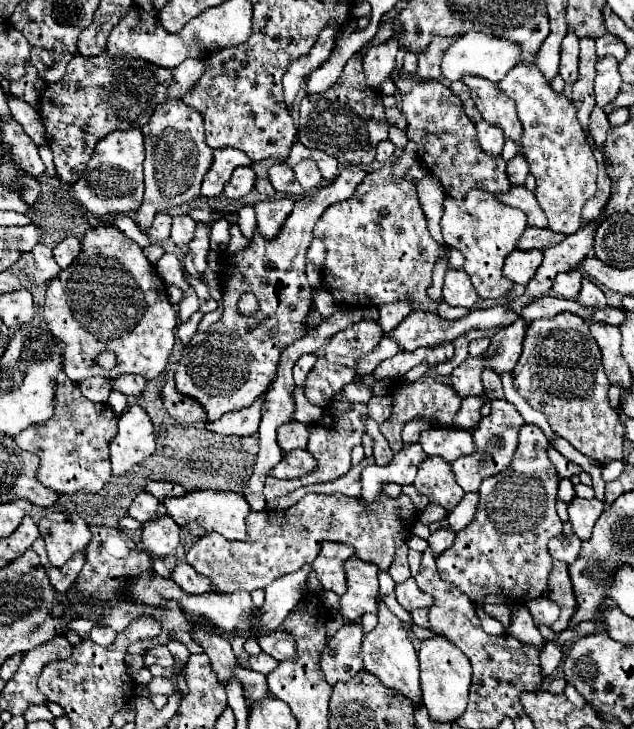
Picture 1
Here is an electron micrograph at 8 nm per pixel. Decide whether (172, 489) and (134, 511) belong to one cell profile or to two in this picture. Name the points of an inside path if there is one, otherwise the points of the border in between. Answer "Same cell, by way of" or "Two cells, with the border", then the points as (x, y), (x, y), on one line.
Two cells, with the border (145, 489), (149, 491), (151, 495), (154, 495), (155, 497), (157, 497), (157, 499), (160, 499), (161, 501)

